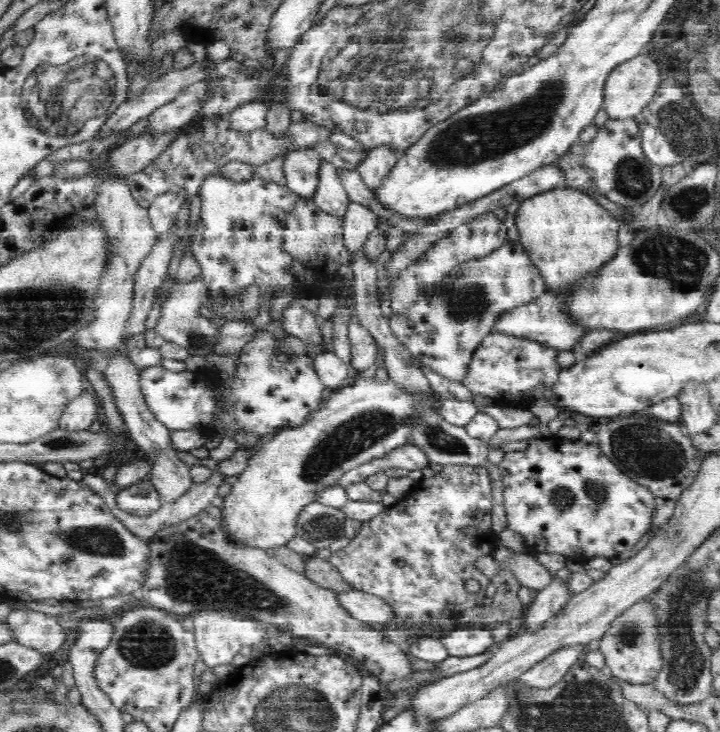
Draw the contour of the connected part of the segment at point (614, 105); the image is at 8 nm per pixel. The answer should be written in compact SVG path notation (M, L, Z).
M646 53L613 70L606 84L603 108L609 120L628 121L636 118L648 106L659 90L662 81L658 65Z

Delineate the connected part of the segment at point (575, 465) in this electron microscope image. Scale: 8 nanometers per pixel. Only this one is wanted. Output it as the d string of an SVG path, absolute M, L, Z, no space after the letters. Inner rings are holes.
M560 437L546 440L546 442L540 440L540 442L532 442L532 446L526 448L524 452L506 453L504 459L497 466L504 483L503 496L507 528L518 532L518 534L524 538L526 548L524 552L530 555L560 554L564 556L564 558L572 558L572 560L584 560L584 558L607 558L610 560L610 558L618 558L618 556L622 556L622 554L630 552L630 550L636 546L636 542L653 528L654 515L658 513L658 500L654 497L654 492L624 475L624 473L616 467L616 464L602 453L597 443L586 443L581 440L572 442Z

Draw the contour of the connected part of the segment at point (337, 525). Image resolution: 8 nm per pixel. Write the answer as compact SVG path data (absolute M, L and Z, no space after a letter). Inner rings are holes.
M317 501L302 510L298 517L297 530L317 549L329 548L334 538L344 538L347 516L338 508L323 506Z

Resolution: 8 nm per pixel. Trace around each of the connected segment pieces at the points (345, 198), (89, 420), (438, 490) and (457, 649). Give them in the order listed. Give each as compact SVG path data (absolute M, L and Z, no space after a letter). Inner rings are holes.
M324 161L321 164L320 190L313 201L328 214L343 219L351 203L346 189L340 184L334 167Z
M82 393L71 400L58 420L56 430L69 434L89 431L91 424L98 418L98 404L96 403L95 397L88 393Z
M446 466L438 476L430 479L422 479L416 482L413 490L406 498L400 499L394 506L386 507L385 510L380 513L377 517L371 518L368 522L363 522L360 532L356 538L353 538L349 545L344 546L343 549L337 553L332 553L329 558L329 562L342 574L342 577L346 582L350 583L356 590L365 592L366 594L373 594L380 598L385 598L386 602L389 602L394 610L397 610L397 620L387 626L386 633L390 639L396 639L396 628L404 627L408 622L418 623L422 614L440 614L444 618L454 618L454 616L460 616L470 608L478 606L482 608L488 606L489 600L486 597L486 588L490 586L491 578L485 576L482 572L475 570L473 565L478 558L490 555L493 547L497 544L497 537L491 529L491 485L490 478L487 474L487 470L484 467L475 468L474 466ZM474 579L481 585L479 591L475 593L469 593L464 589L464 584L467 580Z
M453 628L450 633L440 639L449 656L453 657L469 657L472 654L484 652L488 646L492 646L494 643L491 628Z

